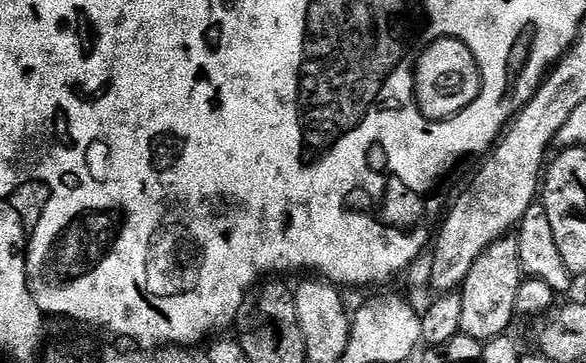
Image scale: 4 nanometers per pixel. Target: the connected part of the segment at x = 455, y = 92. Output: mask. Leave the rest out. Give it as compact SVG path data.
M443 38L429 45L421 57L417 59L417 71L414 72L415 90L419 110L431 122L443 122L457 116L483 90L483 82L479 74L479 66L471 54L471 50L463 42L455 38Z

